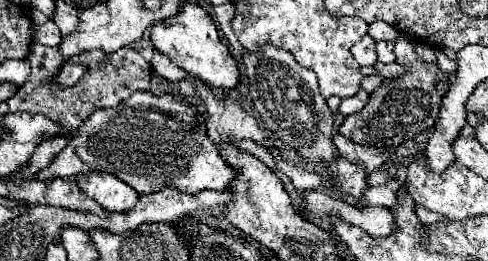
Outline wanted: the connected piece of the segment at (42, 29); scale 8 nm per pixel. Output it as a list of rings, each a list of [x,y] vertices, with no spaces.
[[[47,20],[41,26],[33,26],[31,28],[31,42],[33,44],[45,44],[45,46],[57,46],[61,40],[61,32],[59,28],[55,28],[55,24],[51,20]]]

